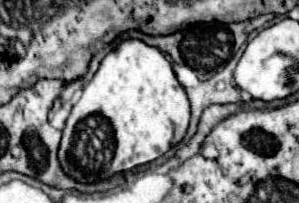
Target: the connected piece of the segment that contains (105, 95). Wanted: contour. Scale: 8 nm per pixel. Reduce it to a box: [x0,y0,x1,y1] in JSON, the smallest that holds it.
[59,40,189,182]

